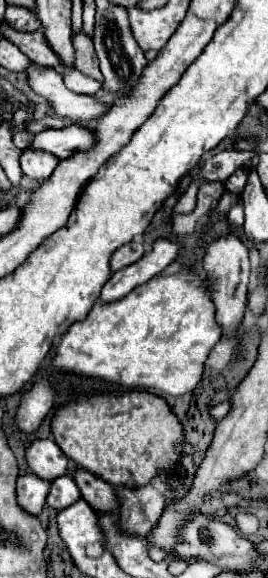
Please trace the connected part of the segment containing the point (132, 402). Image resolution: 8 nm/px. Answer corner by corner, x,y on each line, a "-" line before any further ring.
146,390
124,392
120,396
78,396
72,404
56,412
52,420
52,434
62,452
80,468
88,470
76,472
74,480
82,492
82,498
96,510
96,514
110,514
112,508
118,506
116,490
110,484
140,488
162,472
168,476
178,476
180,460
184,456
184,444
180,442
184,440
182,422
164,398

